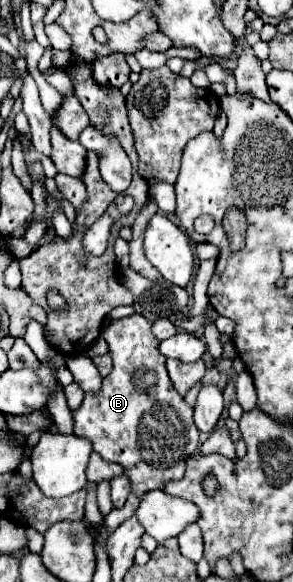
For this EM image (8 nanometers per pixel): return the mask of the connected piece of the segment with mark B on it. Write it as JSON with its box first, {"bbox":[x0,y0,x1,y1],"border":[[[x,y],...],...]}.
{"bbox":[73,314,199,534],"border":[[[141,314],[113,320],[109,326],[103,328],[103,338],[109,344],[109,352],[113,356],[113,370],[109,376],[103,378],[101,390],[97,394],[85,394],[81,406],[73,412],[73,434],[89,438],[93,442],[93,450],[101,454],[101,458],[121,464],[125,476],[131,482],[131,494],[125,506],[121,510],[113,508],[105,516],[105,534],[109,534],[109,530],[115,530],[121,522],[125,522],[125,518],[131,518],[135,514],[141,494],[161,490],[165,482],[183,478],[185,462],[195,454],[199,446],[199,430],[193,424],[193,408],[183,400],[181,394],[177,394],[177,390],[173,390],[173,384],[169,382],[165,356],[161,356],[157,350],[159,340],[151,334],[149,320],[145,320]]]}

